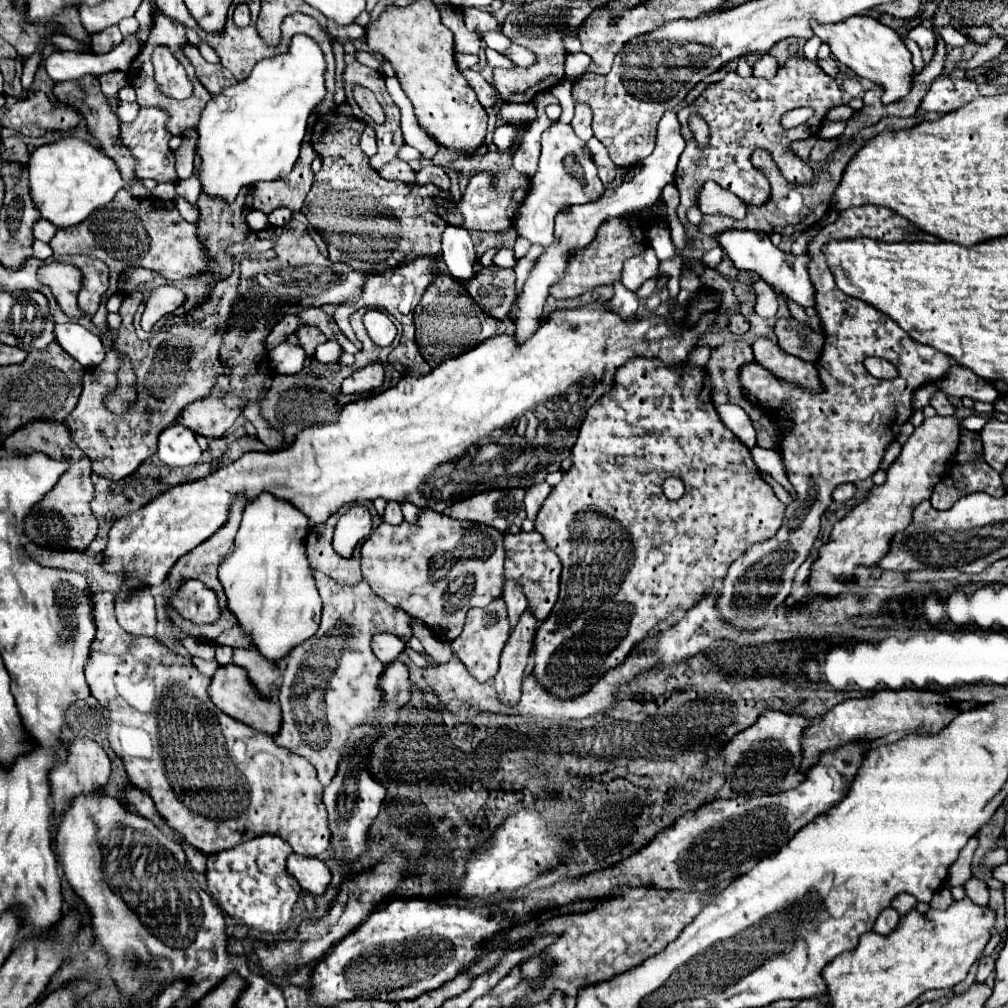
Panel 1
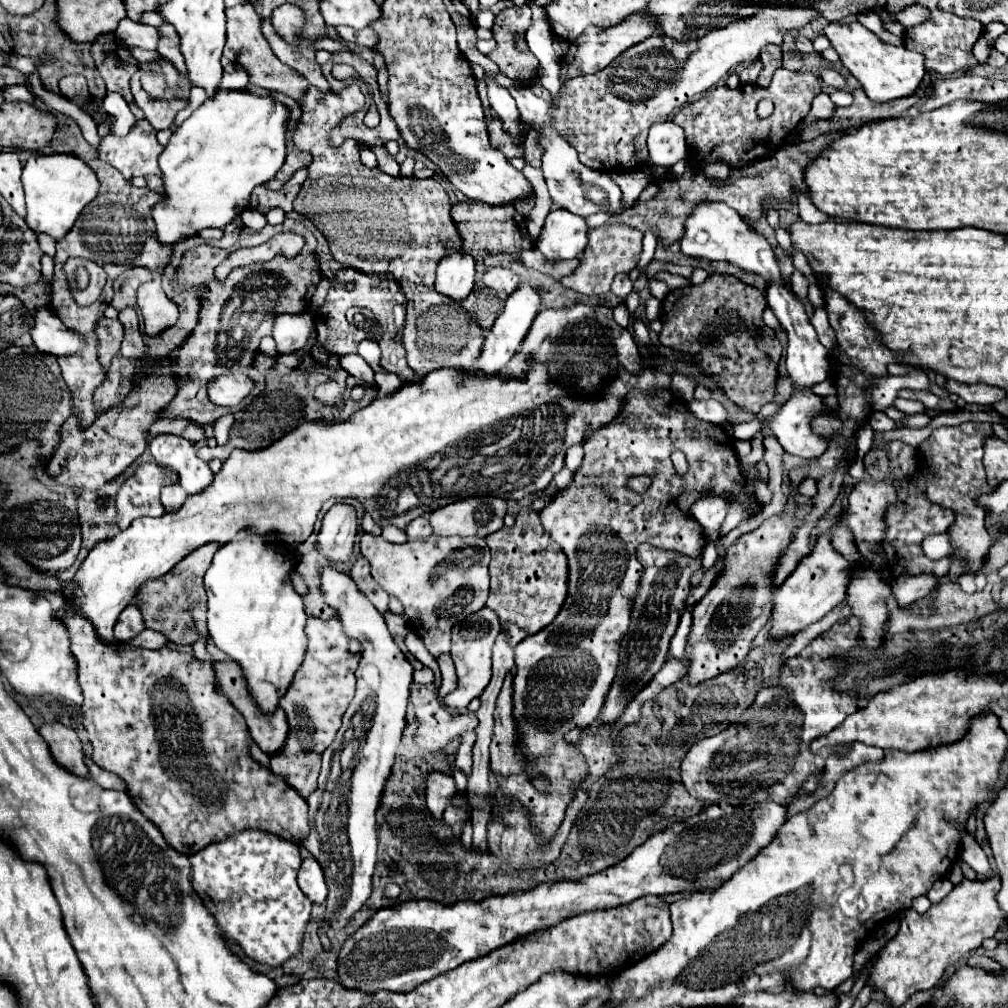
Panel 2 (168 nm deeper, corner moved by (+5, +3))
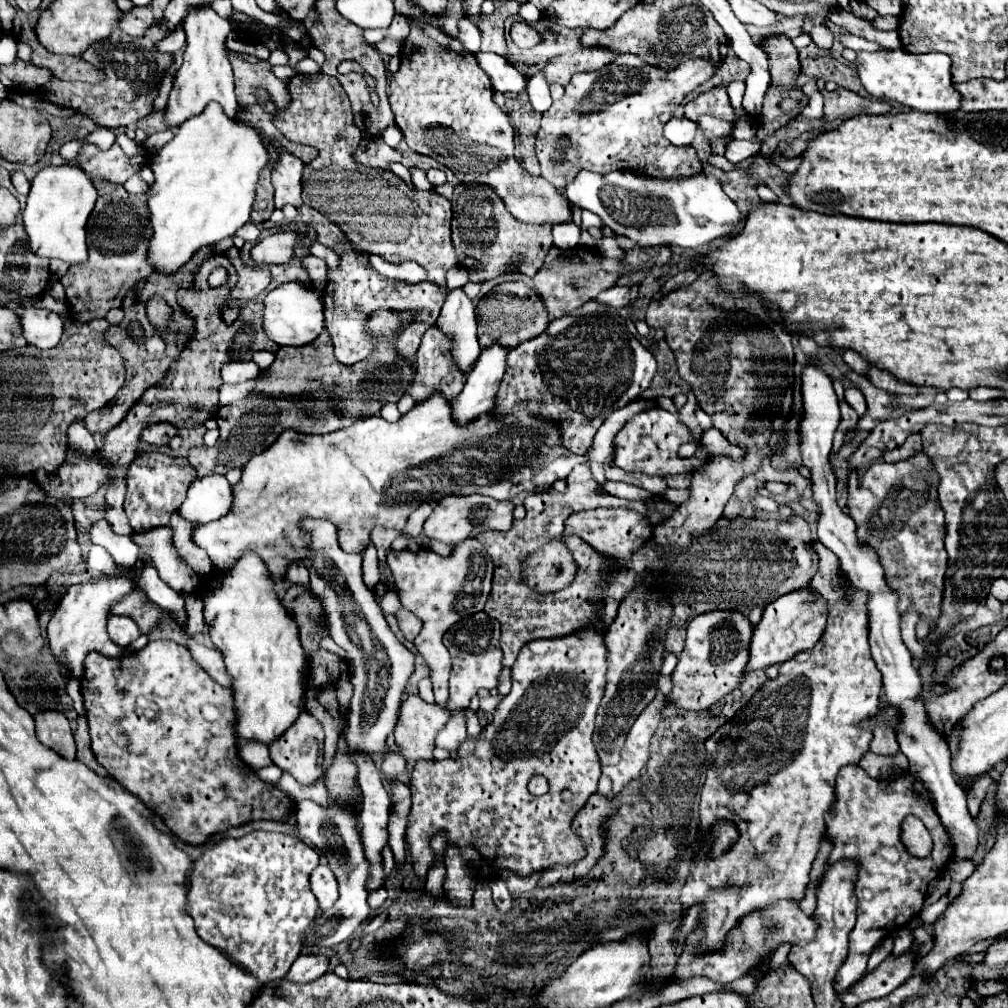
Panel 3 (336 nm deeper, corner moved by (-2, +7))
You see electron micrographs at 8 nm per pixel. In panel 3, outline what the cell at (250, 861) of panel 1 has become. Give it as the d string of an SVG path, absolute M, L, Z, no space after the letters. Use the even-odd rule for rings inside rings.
M250 831L238 839L222 839L206 849L194 863L188 877L188 915L194 919L198 935L232 957L260 983L284 979L300 955L304 929L316 919L318 901L310 893L310 873L320 863L320 851L286 833Z

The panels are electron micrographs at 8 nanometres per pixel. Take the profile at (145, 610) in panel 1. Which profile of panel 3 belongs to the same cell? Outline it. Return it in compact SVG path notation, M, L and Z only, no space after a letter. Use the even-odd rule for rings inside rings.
M114 615L112 621L108 621L108 635L112 637L112 641L116 641L116 645L128 647L130 643L134 643L140 637L140 629L136 627L136 623L130 617Z

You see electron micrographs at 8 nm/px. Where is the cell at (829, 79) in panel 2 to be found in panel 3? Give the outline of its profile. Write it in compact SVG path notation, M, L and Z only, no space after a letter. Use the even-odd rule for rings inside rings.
M814 27L814 31L810 31L810 37L812 37L812 41L814 41L820 49L830 49L830 47L832 47L834 35L832 35L832 31L828 31L828 29L824 29L824 27Z

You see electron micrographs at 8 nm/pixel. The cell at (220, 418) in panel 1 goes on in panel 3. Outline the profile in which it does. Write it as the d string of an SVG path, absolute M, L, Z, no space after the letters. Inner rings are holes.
M154 423L150 425L148 429L144 429L144 433L140 435L146 443L150 445L156 445L156 447L162 447L162 445L168 445L168 441L176 435L176 427L170 425L170 423Z

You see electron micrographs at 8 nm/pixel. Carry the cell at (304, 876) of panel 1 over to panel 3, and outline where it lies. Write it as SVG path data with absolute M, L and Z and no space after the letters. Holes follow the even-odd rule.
M318 865L310 877L310 885L312 893L318 897L320 909L328 911L338 899L338 881L332 869L328 869L328 865Z

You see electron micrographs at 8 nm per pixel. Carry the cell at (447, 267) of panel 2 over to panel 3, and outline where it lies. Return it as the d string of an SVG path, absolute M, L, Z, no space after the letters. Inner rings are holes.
M454 289L448 293L436 325L452 341L450 353L454 365L462 373L468 373L472 365L476 365L482 347L478 345L476 337L474 303L462 289Z

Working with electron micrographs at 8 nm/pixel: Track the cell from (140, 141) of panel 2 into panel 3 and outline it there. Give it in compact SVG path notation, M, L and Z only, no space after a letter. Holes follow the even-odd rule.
M118 143L110 151L100 151L94 145L84 145L76 157L76 165L90 179L104 179L110 183L124 183L128 177L136 175L146 163L146 153L138 157L126 157Z

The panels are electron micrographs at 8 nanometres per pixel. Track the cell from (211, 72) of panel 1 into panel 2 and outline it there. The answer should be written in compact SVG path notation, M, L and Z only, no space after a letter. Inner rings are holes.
M163 25L159 27L159 33L161 33L161 39L159 39L159 53L169 59L183 77L187 77L185 73L185 57L181 57L181 49L179 49L179 41L177 41L177 33L173 29L173 25Z

